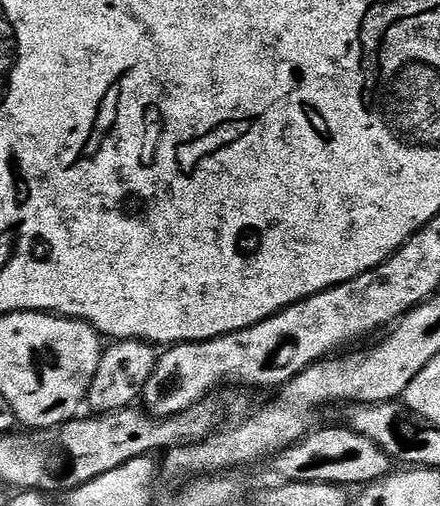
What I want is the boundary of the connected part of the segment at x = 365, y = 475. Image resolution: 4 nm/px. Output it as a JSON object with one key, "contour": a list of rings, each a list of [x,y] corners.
{"contour":[[[348,427],[342,429],[318,429],[307,432],[306,436],[294,445],[282,450],[273,458],[274,473],[279,482],[319,481],[329,485],[347,487],[365,487],[384,477],[390,476],[392,462],[390,456],[372,439],[364,439],[356,431]]]}

